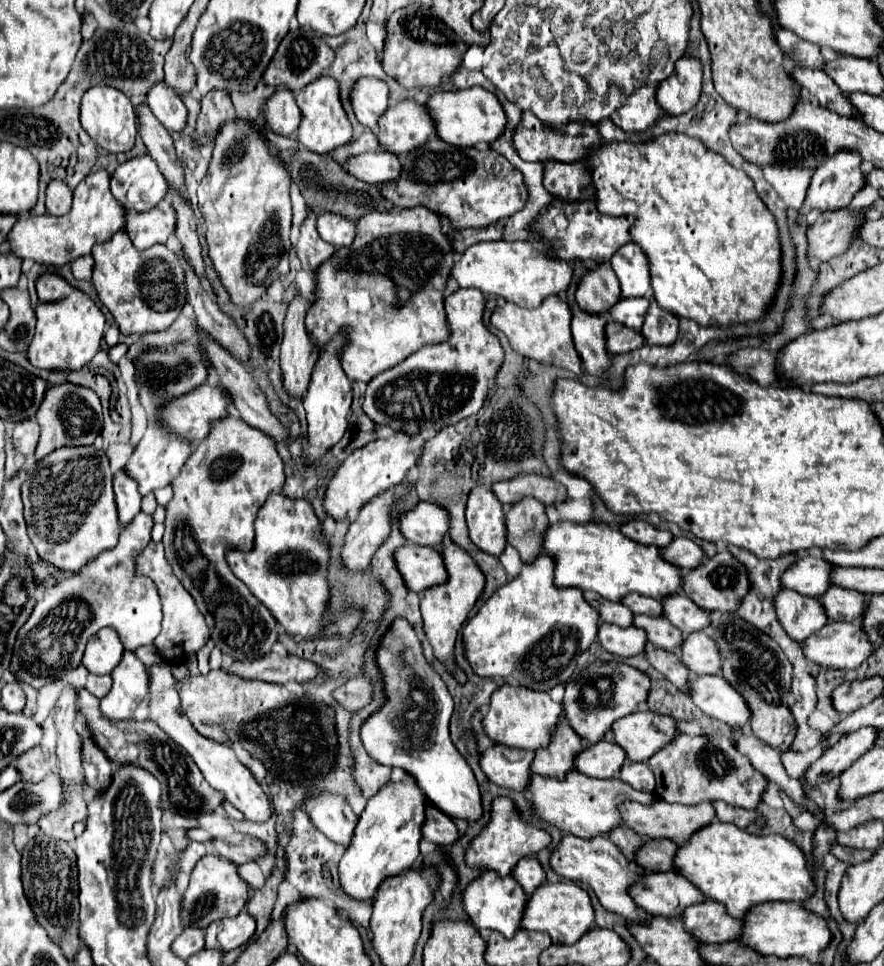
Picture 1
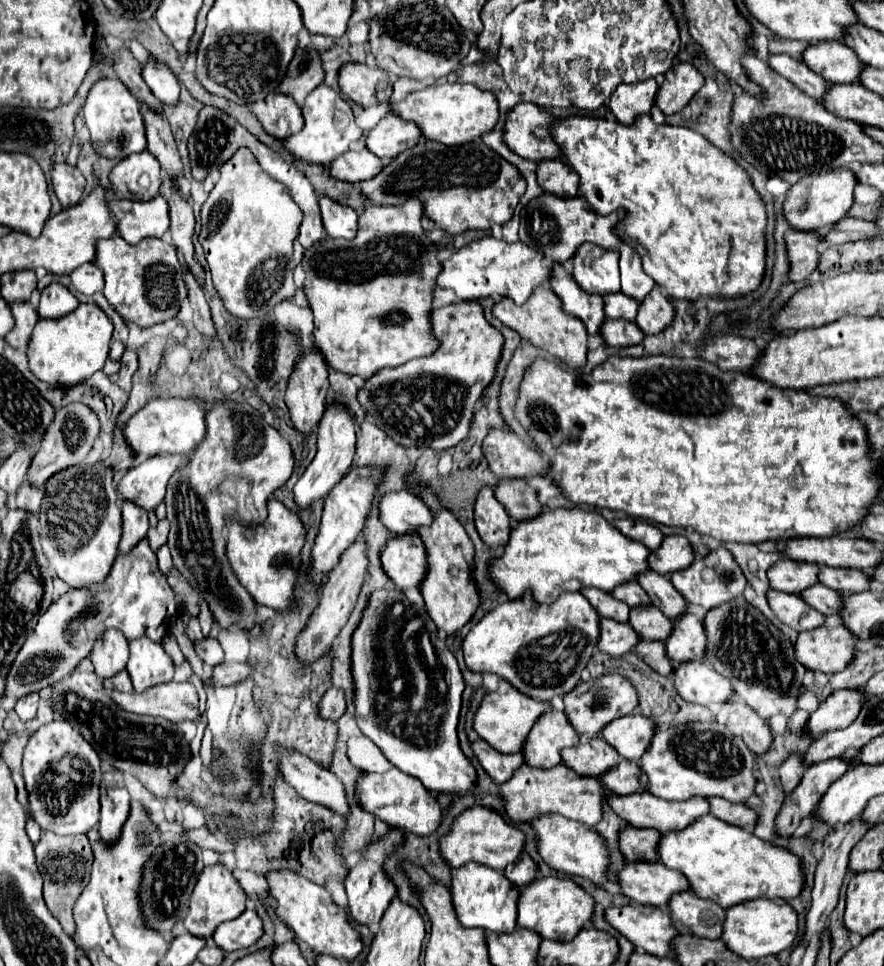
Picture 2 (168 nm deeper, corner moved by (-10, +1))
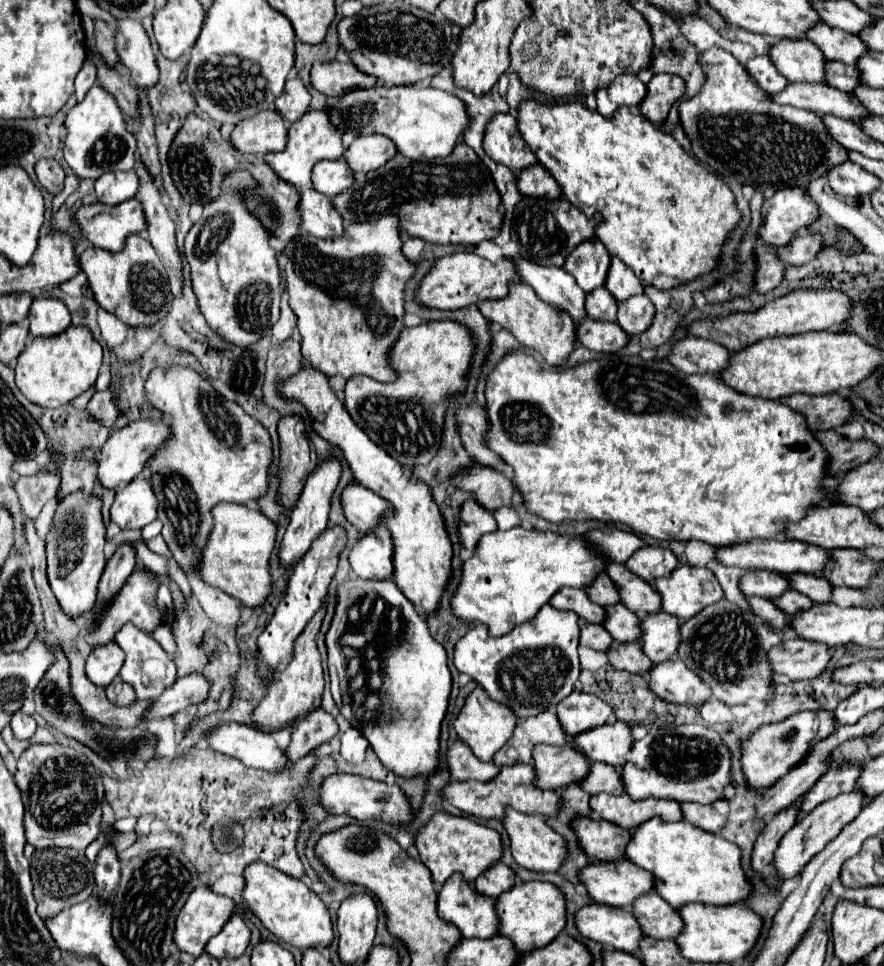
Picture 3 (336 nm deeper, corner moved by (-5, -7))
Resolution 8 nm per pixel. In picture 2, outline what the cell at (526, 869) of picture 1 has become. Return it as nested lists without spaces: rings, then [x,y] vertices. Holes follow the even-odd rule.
[[[522,854],[514,864],[508,864],[504,868],[504,874],[512,884],[518,884],[522,888],[536,878],[536,862],[528,854]]]

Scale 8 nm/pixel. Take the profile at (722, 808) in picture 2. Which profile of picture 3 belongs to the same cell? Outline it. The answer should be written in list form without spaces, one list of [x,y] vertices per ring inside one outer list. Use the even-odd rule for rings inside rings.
[[[685,802],[681,804],[681,810],[685,812],[685,820],[707,830],[707,832],[721,832],[721,828],[725,826],[727,822],[727,816],[719,814],[713,806],[703,806],[703,804],[691,804],[691,802]]]

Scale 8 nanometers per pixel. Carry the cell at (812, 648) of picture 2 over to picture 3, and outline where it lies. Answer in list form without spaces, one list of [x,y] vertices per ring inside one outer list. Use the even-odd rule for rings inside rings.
[[[805,638],[783,640],[769,650],[769,662],[775,674],[785,674],[791,680],[817,678],[831,662],[827,644],[817,644]]]

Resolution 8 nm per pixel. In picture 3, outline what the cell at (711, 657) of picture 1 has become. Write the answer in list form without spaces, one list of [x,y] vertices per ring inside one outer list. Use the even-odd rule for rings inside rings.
[[[667,612],[649,614],[643,618],[641,628],[643,628],[641,646],[645,654],[653,660],[653,664],[661,664],[677,656],[681,644],[681,632],[679,632],[681,624],[677,616],[671,616]]]

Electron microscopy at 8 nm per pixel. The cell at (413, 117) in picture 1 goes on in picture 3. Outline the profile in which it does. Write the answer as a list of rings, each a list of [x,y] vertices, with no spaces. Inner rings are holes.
[[[383,134],[357,136],[345,150],[345,158],[353,172],[371,172],[381,168],[397,154],[395,144]]]

